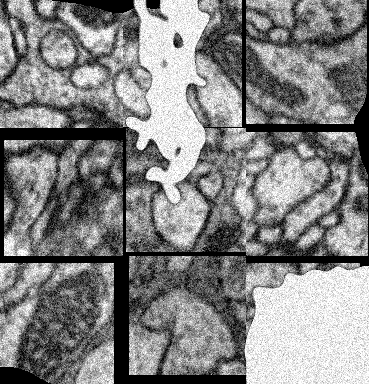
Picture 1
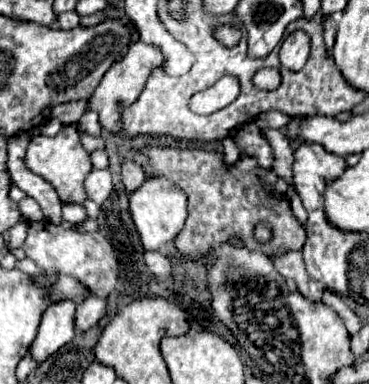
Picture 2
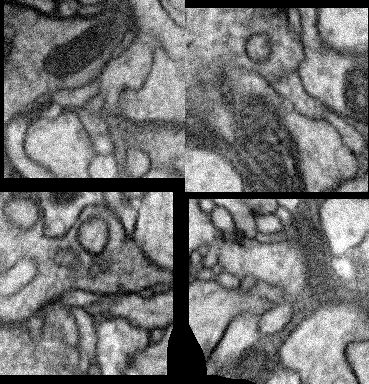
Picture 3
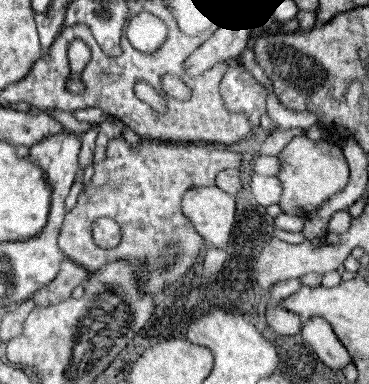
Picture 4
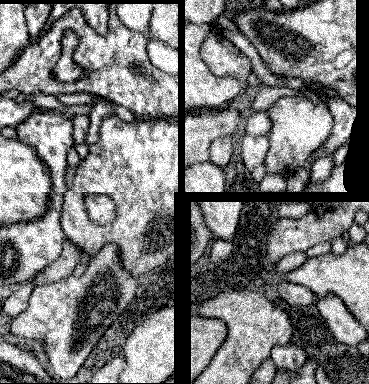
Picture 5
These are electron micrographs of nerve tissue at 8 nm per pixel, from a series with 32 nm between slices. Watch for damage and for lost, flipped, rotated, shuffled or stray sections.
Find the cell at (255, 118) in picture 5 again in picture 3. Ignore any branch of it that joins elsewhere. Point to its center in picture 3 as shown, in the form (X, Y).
(102, 144)

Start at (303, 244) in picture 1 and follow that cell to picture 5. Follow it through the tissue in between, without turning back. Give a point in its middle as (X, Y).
(322, 168)

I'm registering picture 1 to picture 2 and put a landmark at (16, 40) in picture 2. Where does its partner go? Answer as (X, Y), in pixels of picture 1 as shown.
(333, 57)

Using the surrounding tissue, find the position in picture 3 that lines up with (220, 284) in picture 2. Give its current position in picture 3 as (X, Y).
(215, 98)

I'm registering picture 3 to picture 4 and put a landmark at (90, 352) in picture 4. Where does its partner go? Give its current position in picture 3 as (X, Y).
(279, 166)

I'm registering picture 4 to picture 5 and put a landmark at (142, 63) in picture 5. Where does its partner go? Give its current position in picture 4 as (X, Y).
(150, 87)

